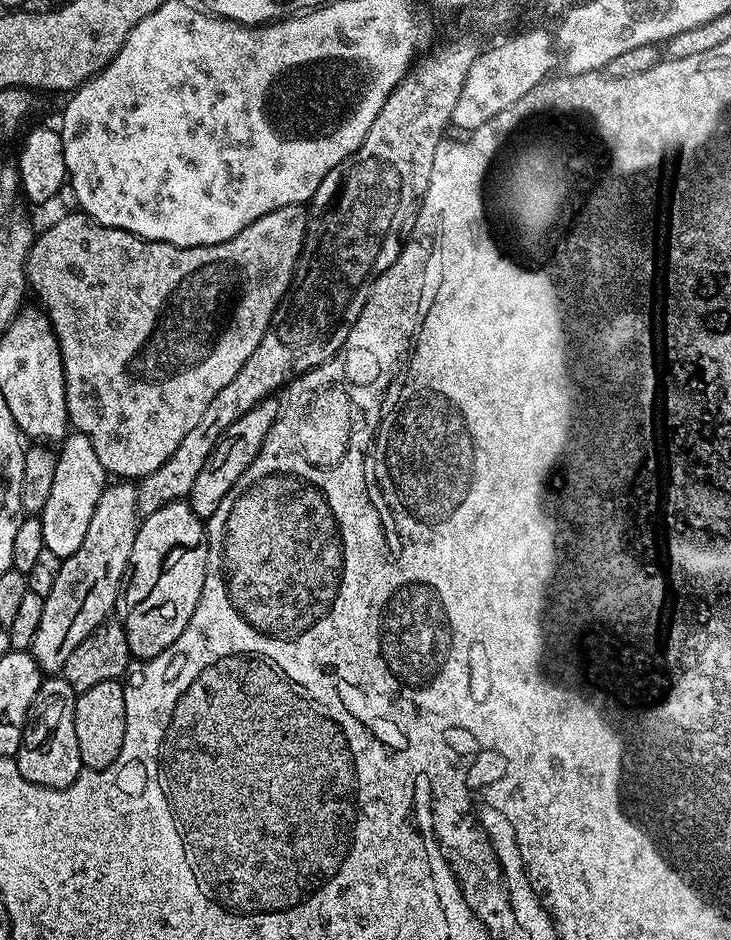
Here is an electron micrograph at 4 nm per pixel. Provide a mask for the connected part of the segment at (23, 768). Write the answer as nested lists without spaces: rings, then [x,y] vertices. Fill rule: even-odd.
[[[56,674],[51,678],[44,678],[40,681],[40,689],[38,690],[38,694],[34,698],[34,702],[32,703],[32,709],[28,711],[28,721],[24,723],[24,733],[22,734],[22,738],[20,739],[20,748],[16,751],[16,755],[14,757],[16,761],[16,765],[18,766],[18,770],[22,774],[22,778],[26,782],[30,782],[31,784],[37,784],[39,788],[68,788],[74,781],[80,779],[80,774],[82,771],[82,765],[80,762],[80,755],[78,754],[78,734],[74,734],[74,710],[76,709],[76,697],[78,693],[75,692],[74,689],[70,686],[70,682],[66,682],[63,678],[63,675]]]

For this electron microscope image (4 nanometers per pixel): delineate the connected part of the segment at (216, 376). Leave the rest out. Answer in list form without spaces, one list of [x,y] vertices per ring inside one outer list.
[[[303,204],[282,206],[270,214],[262,214],[250,226],[246,226],[234,238],[226,242],[218,242],[210,246],[170,246],[157,240],[143,240],[141,236],[130,234],[126,230],[118,230],[110,226],[102,226],[79,210],[73,210],[69,216],[56,220],[44,233],[35,237],[28,255],[28,283],[31,291],[36,291],[39,303],[48,314],[54,334],[60,343],[62,366],[64,367],[64,385],[66,386],[66,402],[71,427],[82,433],[94,446],[94,454],[98,454],[98,462],[102,462],[105,473],[116,478],[143,478],[154,474],[174,450],[178,450],[178,442],[198,426],[202,414],[206,414],[206,406],[218,398],[218,390],[230,386],[234,382],[234,374],[246,366],[246,358],[258,350],[258,342],[262,342],[262,334],[270,326],[276,307],[288,293],[292,284],[292,275],[296,272],[296,264],[300,261],[300,252],[304,249],[304,239],[308,233],[308,214]]]

